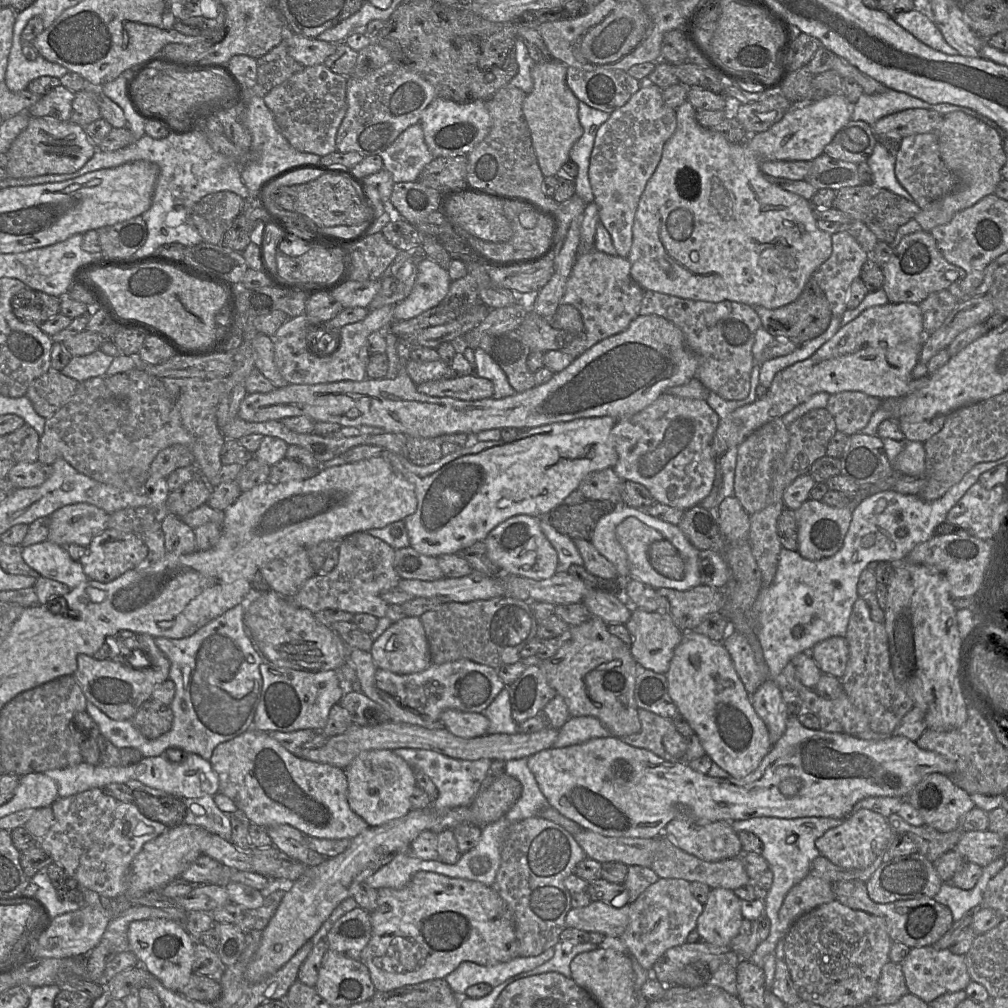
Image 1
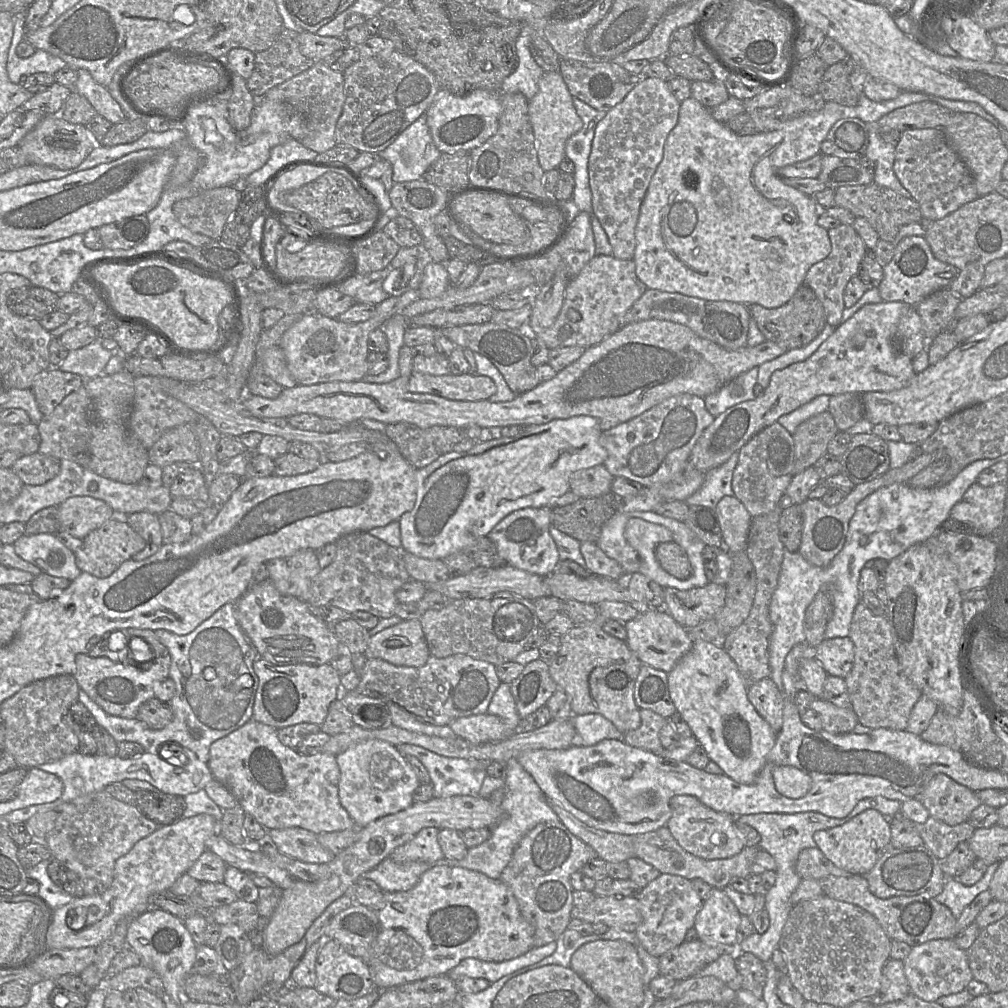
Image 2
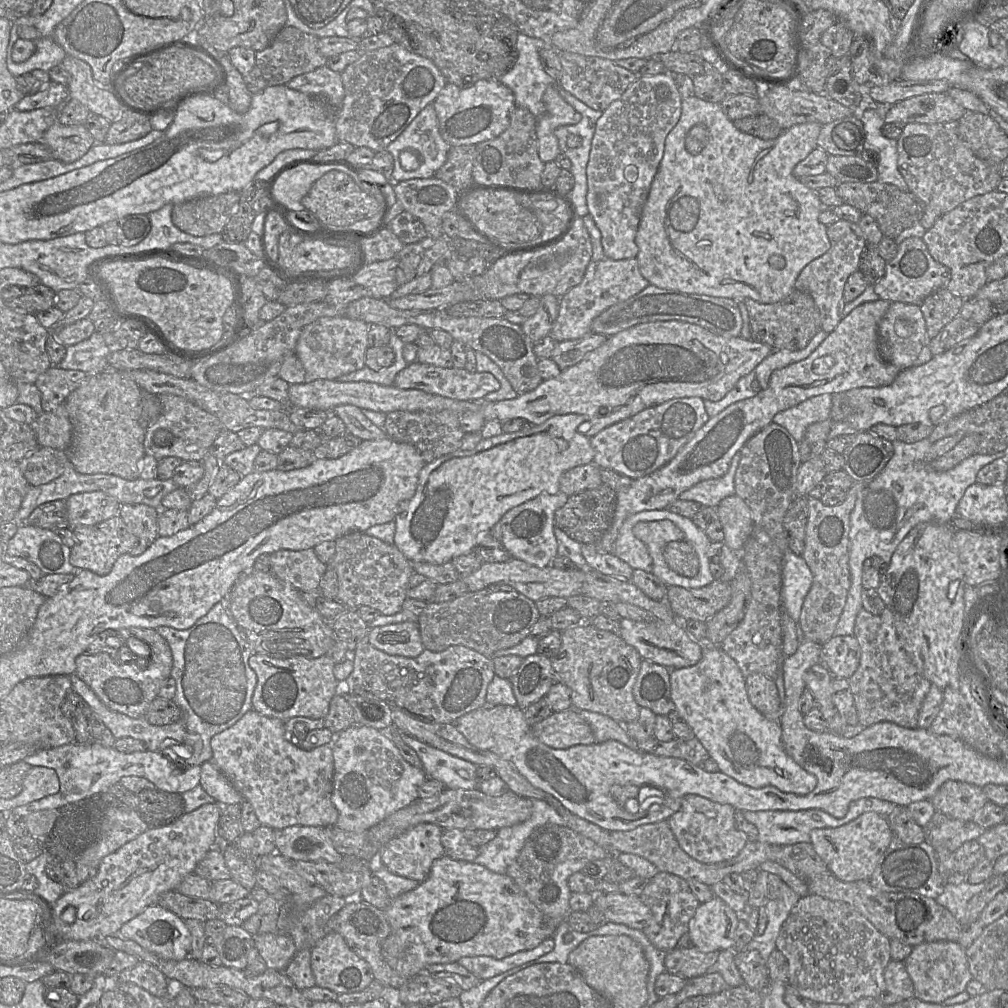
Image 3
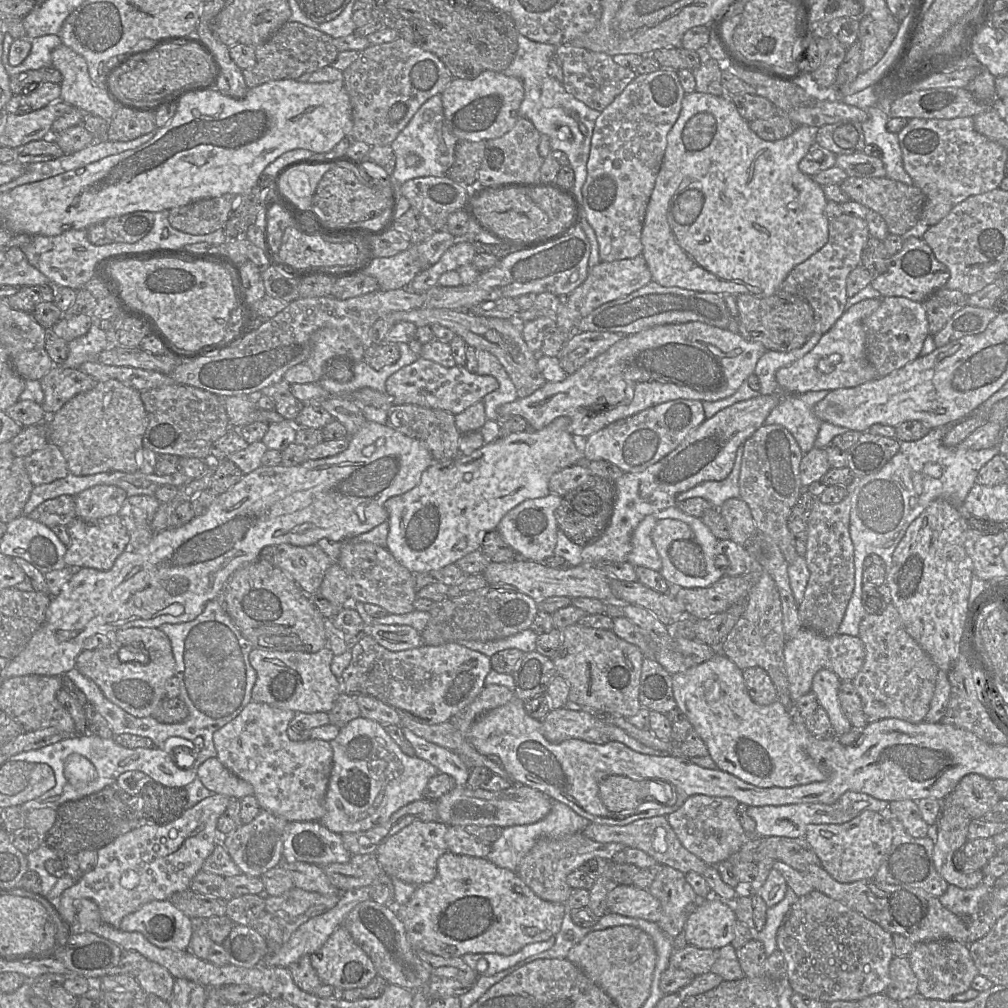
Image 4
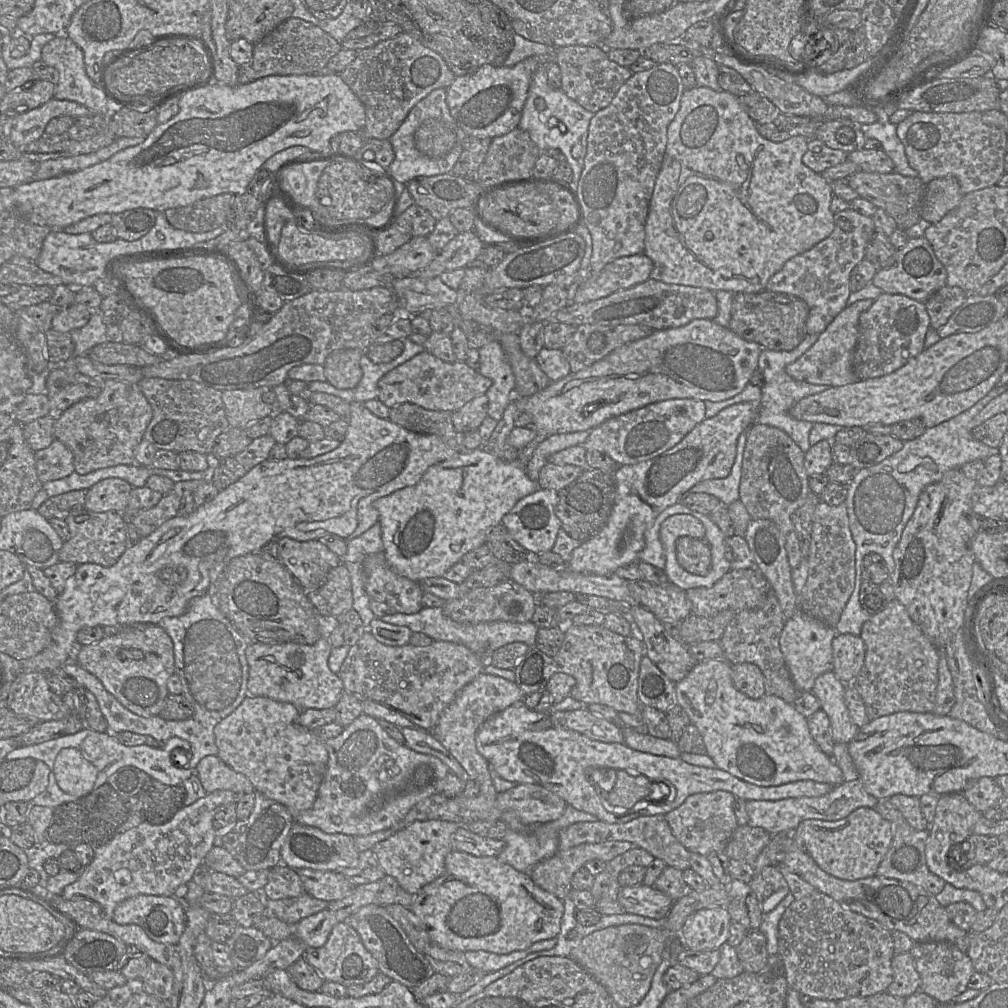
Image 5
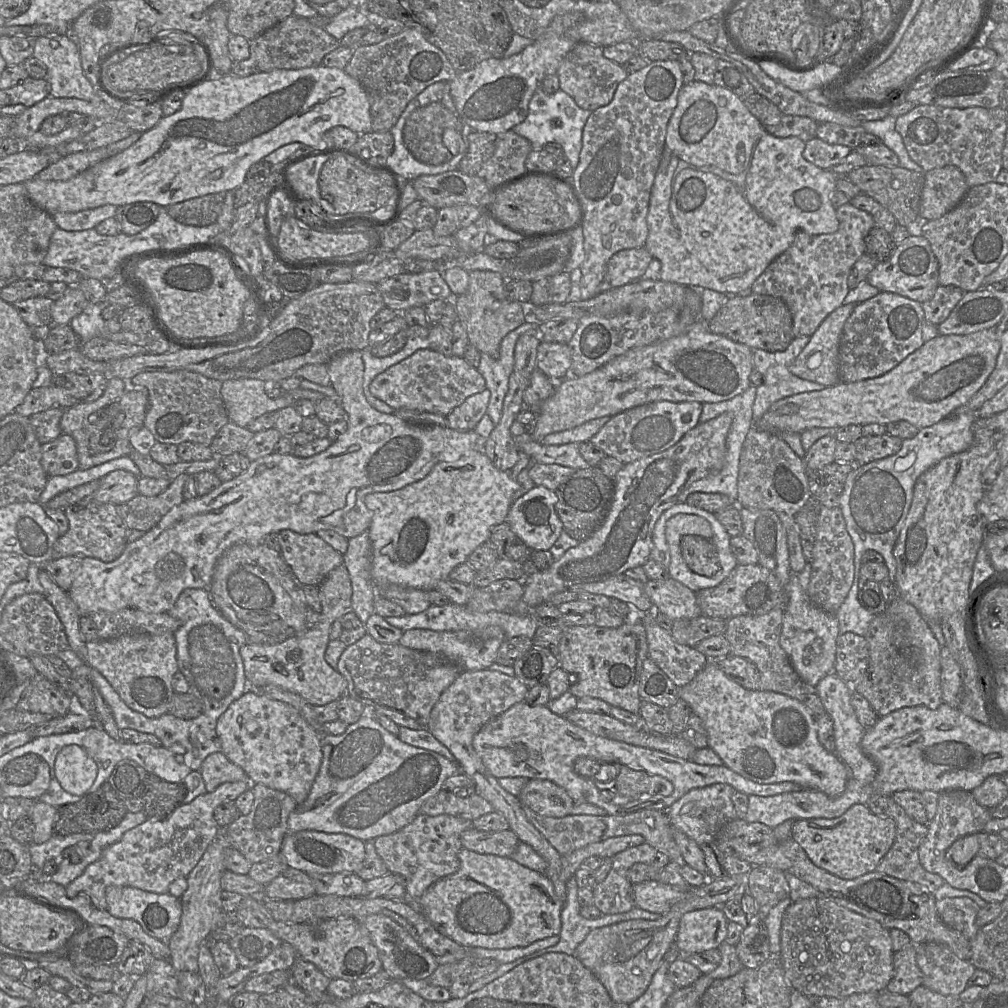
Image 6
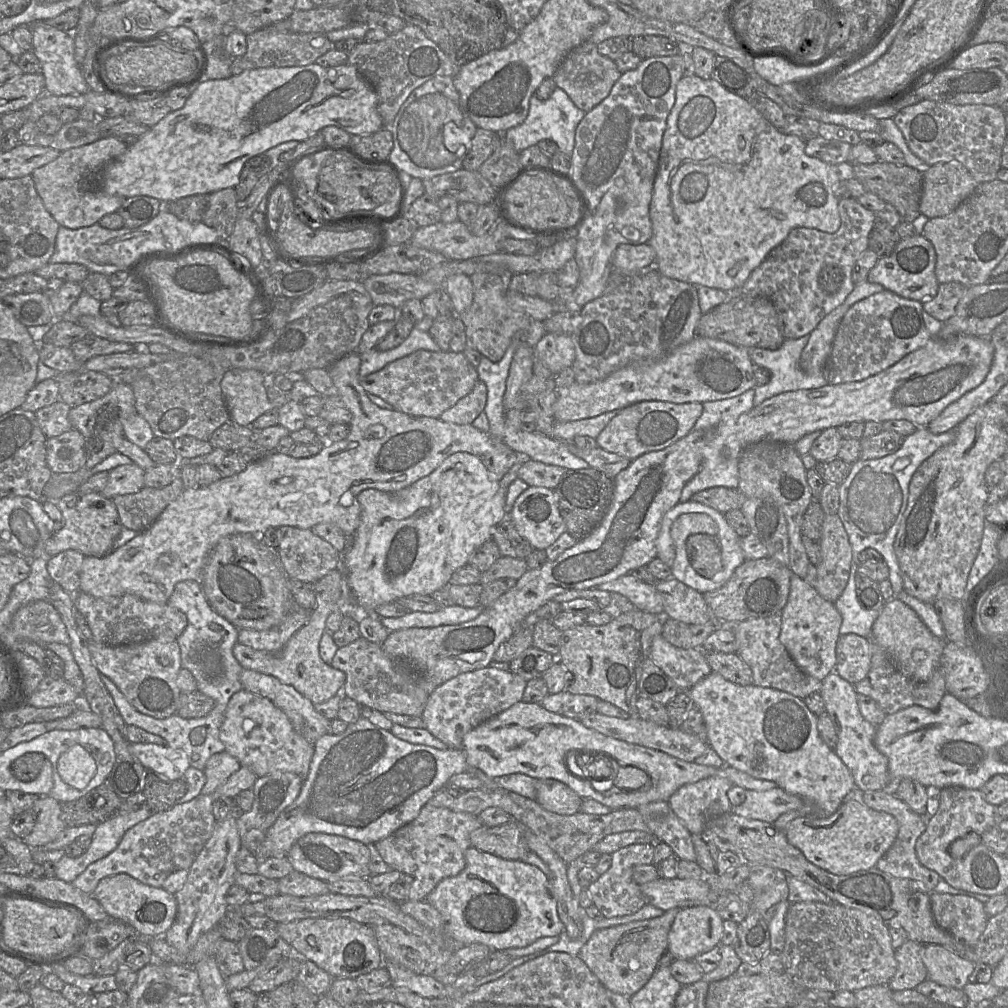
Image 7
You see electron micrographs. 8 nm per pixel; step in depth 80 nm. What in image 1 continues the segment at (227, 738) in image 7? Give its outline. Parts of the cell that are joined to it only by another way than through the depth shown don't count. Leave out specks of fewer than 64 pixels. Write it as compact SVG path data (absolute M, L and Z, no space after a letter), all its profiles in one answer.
M249 729L220 743L209 760L219 780L219 792L229 797L250 822L261 827L288 824L307 836L321 839L353 839L369 826L354 813L347 800L348 782L338 767L301 759L289 752L265 731Z

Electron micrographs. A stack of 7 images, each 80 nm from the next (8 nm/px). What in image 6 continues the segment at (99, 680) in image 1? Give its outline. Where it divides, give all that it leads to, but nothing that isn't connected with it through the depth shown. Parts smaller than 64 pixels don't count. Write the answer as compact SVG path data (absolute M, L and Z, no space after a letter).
M173 634L125 635L87 642L86 647L86 663L106 678L129 708L149 718L157 718L168 713L175 694L172 678L179 670Z

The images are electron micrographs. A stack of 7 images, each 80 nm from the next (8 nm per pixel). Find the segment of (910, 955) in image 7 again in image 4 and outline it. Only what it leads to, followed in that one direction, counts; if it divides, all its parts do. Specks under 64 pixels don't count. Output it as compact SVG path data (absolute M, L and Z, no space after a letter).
M896 957L889 966L890 984L885 993L898 1002L905 1002L918 994L918 979L908 957Z

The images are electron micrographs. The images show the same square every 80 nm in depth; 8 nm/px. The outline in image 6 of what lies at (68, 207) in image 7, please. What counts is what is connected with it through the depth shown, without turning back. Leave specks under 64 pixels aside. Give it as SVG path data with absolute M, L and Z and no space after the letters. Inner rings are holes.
M106 147L69 154L41 170L37 177L44 181L66 181L106 159ZM107 204L79 212L58 212L51 215L57 227L65 231L83 231L95 228L102 221L115 217L118 206Z

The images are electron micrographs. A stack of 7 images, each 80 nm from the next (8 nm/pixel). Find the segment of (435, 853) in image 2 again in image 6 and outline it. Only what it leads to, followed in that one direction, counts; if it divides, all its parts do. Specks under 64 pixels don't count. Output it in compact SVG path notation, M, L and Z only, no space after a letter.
M418 813L403 828L375 838L373 844L389 873L405 878L406 895L412 899L419 899L434 882L458 870L458 854L463 848L460 835L472 826L472 821L447 814L428 816Z

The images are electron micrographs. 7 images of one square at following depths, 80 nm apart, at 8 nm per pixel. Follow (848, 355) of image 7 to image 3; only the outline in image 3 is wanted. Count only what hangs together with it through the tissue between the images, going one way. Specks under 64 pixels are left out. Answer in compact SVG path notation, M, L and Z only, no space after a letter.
M890 302L890 306L878 326L878 350L882 360L904 370L914 365L922 348L928 345L926 323L920 305Z

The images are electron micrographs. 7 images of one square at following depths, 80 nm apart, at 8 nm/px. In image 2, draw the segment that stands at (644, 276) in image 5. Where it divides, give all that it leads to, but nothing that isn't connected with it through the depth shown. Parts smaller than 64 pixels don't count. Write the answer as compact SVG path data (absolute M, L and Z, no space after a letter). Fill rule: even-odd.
M596 254L577 276L568 281L562 308L553 325L533 337L544 342L549 349L594 346L622 328L621 316L646 290L646 285L636 275L633 259L620 260ZM569 309L580 313L579 321L571 322L568 319Z

